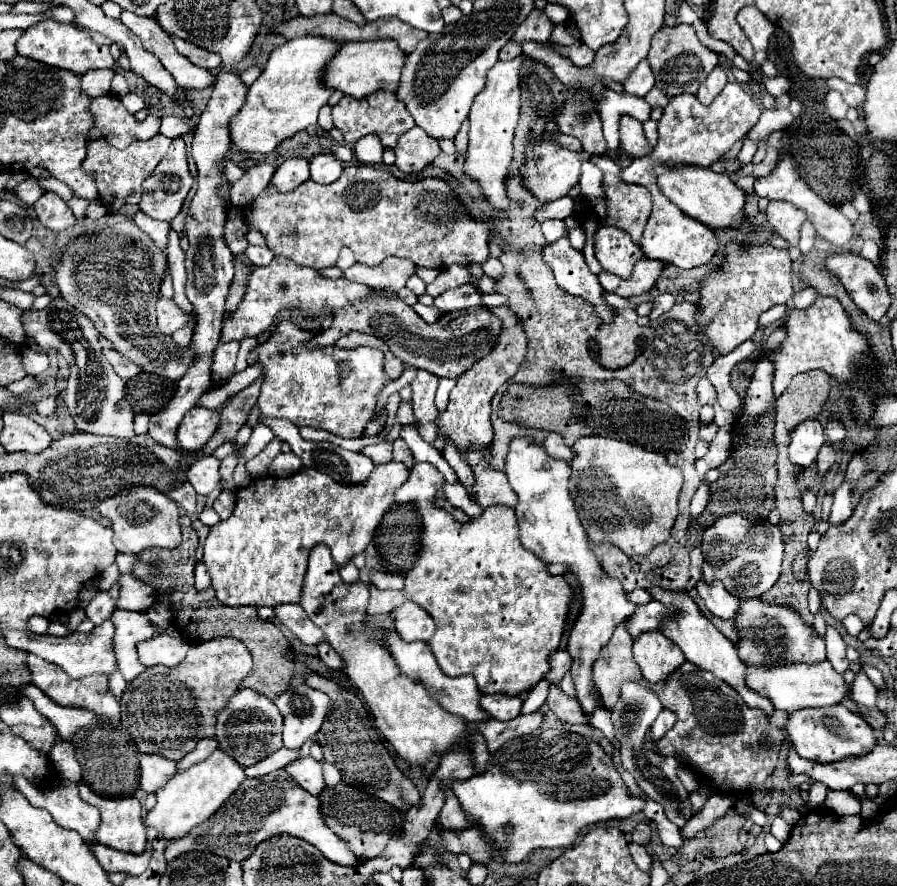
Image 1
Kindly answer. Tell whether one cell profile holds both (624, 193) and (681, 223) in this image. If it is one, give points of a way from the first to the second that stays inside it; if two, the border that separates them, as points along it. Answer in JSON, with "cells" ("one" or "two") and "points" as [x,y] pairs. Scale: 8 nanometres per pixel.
{"cells":"two","points":[[623,166],[621,178],[629,184],[644,186],[652,196],[652,212],[645,226],[643,237],[638,244]]}

